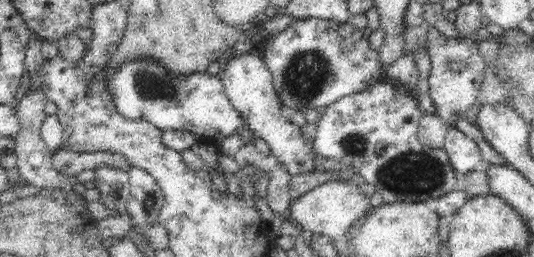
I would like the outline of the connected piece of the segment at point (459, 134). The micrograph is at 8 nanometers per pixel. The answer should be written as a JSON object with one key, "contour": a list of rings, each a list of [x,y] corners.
{"contour":[[[446,125],[446,141],[443,150],[446,152],[450,165],[457,175],[474,170],[482,159],[482,153],[476,142],[468,138],[456,125]]]}

